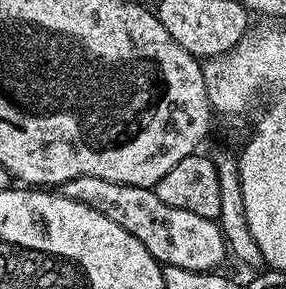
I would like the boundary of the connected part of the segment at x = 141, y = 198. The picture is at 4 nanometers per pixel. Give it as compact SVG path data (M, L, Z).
M79 175L60 186L59 193L62 197L74 200L75 203L81 203L83 207L91 207L91 211L99 211L99 215L107 215L111 223L119 223L123 231L135 235L135 239L139 239L139 243L143 243L143 247L151 251L153 258L162 267L170 265L196 273L208 273L216 270L221 260L226 260L225 237L217 221L203 219L201 215L194 215L191 211L182 211L179 207L167 207L167 203L163 203L163 199L159 199L159 195L155 195L152 189L111 183L107 179L99 179L99 175Z

